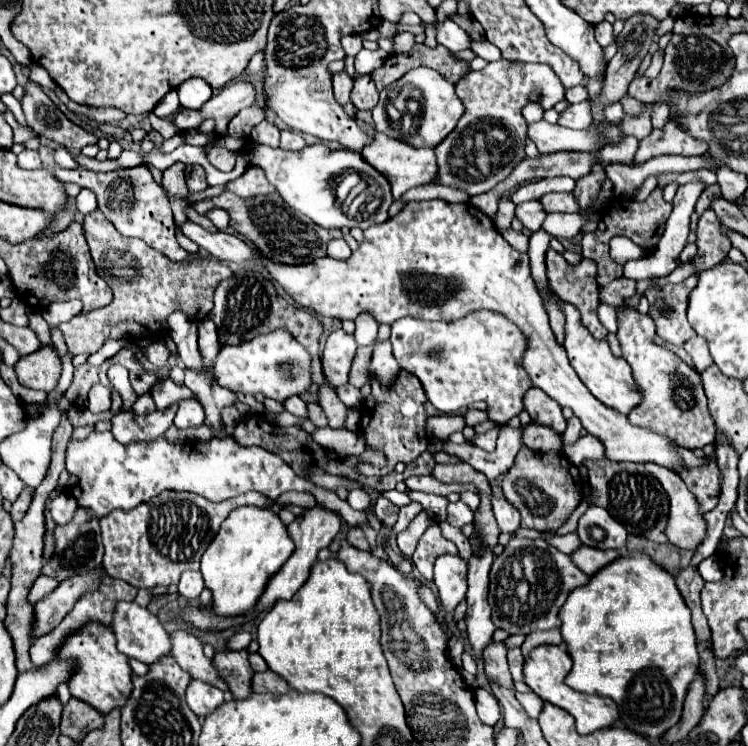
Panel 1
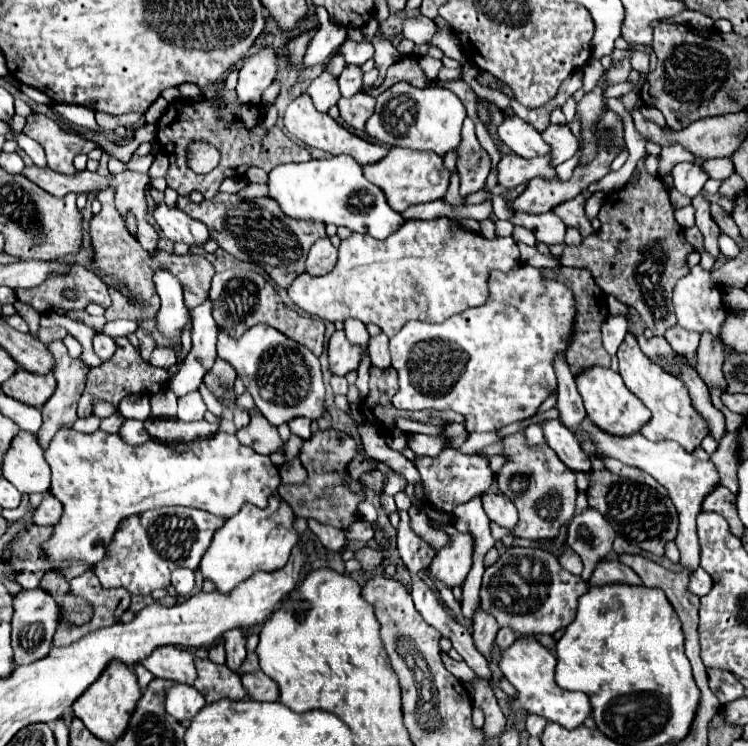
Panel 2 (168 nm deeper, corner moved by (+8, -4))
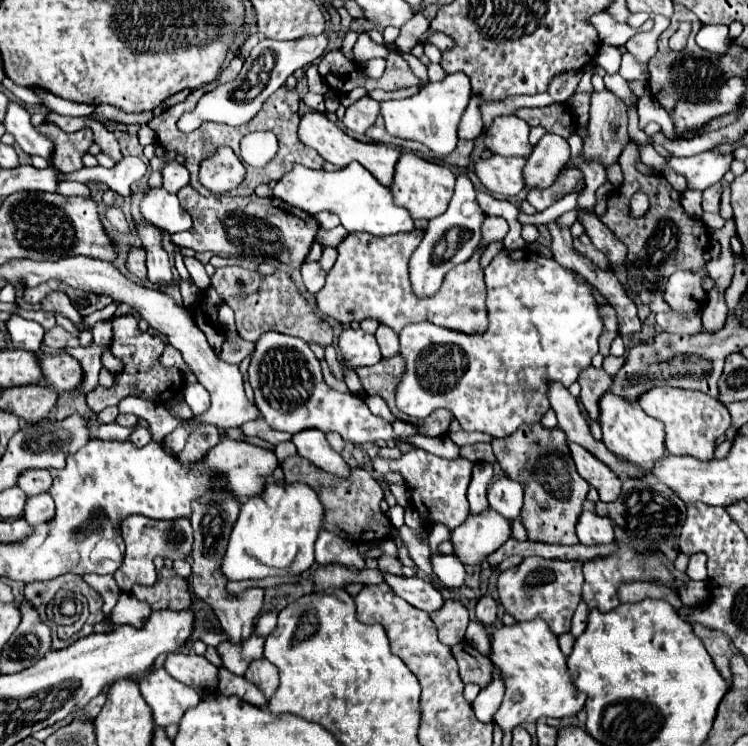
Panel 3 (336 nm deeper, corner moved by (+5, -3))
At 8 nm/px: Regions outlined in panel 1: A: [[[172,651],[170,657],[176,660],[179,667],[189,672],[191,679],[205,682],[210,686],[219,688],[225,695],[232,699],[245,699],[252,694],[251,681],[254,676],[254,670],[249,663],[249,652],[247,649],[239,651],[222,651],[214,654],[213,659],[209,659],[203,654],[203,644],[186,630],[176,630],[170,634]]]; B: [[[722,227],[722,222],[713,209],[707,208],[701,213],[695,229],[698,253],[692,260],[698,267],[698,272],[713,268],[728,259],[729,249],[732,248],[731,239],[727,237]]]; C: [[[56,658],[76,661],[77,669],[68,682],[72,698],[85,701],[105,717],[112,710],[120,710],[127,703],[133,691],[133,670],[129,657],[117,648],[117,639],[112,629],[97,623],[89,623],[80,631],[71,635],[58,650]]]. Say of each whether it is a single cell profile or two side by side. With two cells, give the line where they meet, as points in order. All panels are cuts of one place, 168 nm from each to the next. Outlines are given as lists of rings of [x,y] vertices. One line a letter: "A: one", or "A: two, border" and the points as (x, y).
A: two, border (212, 659), (212, 664), (228, 685), (228, 694)
B: one
C: one

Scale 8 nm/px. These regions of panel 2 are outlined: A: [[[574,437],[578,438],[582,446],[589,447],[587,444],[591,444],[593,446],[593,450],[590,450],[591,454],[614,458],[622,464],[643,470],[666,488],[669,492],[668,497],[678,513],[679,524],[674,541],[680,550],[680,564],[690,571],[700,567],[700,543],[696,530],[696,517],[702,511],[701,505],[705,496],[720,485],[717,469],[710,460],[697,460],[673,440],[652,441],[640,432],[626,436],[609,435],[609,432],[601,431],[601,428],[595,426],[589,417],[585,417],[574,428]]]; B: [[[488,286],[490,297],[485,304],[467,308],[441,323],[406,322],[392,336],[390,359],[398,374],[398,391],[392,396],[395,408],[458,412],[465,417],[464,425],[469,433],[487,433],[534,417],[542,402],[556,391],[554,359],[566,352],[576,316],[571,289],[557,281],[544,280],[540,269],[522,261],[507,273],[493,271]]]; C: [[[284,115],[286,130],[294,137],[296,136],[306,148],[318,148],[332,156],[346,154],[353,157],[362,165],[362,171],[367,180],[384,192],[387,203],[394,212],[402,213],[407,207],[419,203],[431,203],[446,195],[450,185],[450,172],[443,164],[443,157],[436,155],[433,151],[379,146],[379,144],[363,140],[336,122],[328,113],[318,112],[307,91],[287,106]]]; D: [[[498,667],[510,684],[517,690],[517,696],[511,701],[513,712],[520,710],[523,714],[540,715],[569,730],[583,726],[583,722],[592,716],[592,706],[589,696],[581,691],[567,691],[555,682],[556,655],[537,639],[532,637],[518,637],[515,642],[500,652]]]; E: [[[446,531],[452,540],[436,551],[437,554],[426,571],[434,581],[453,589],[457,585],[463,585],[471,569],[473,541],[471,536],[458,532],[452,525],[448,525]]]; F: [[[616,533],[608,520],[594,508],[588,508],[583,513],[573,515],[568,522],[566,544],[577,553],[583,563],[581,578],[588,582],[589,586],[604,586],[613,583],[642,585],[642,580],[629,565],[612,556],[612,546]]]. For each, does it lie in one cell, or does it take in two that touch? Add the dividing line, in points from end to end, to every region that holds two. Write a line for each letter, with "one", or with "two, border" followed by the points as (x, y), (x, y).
A: one
B: one
C: two, border (390, 147), (386, 154), (376, 162), (362, 165)
D: one
E: one
F: two, border (611, 556), (602, 559), (595, 566), (588, 577), (588, 581)

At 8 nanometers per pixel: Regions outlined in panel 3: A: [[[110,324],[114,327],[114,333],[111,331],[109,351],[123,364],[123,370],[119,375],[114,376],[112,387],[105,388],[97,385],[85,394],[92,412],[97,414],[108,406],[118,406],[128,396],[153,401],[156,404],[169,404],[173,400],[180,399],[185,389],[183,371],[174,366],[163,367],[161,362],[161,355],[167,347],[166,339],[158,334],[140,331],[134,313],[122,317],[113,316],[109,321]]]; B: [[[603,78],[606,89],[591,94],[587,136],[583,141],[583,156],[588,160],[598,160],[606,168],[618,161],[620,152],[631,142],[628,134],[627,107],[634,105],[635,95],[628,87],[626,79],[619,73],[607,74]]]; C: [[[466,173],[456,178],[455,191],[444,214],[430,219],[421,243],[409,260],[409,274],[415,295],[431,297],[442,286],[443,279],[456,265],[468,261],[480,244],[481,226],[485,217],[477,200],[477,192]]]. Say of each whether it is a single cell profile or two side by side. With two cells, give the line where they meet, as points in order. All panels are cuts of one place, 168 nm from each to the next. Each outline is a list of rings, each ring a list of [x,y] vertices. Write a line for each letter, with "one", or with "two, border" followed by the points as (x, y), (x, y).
A: one
B: two, border (605, 90), (608, 89), (617, 94), (627, 106)
C: one

